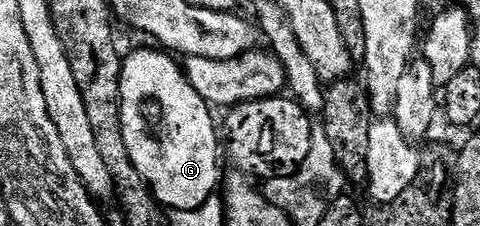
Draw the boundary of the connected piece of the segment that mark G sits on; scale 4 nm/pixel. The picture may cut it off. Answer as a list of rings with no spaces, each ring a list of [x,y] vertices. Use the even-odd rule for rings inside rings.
[[[160,48],[153,49],[137,49],[133,54],[124,58],[121,66],[121,126],[123,127],[123,143],[127,143],[127,155],[131,155],[131,163],[135,163],[135,171],[139,171],[139,175],[143,175],[143,179],[149,182],[149,189],[155,196],[157,201],[166,210],[174,209],[197,209],[203,203],[207,203],[207,199],[214,196],[216,187],[219,185],[219,177],[217,181],[217,129],[213,126],[213,117],[211,107],[201,98],[199,91],[195,91],[195,87],[189,82],[186,70],[181,69],[172,61],[174,58],[168,52],[162,51]]]

